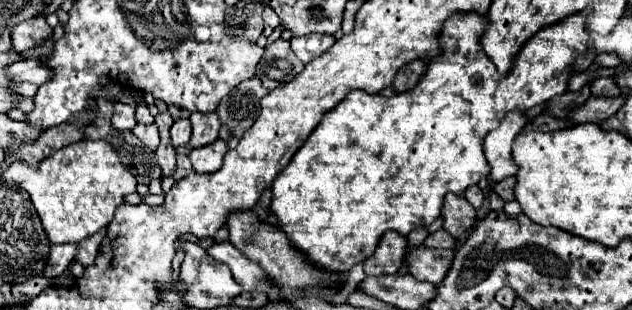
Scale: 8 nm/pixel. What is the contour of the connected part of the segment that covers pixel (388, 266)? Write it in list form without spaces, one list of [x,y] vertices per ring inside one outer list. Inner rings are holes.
[[[385,232],[381,236],[381,242],[365,260],[365,274],[367,276],[385,276],[395,274],[403,262],[403,256],[407,252],[407,240],[399,232]]]

